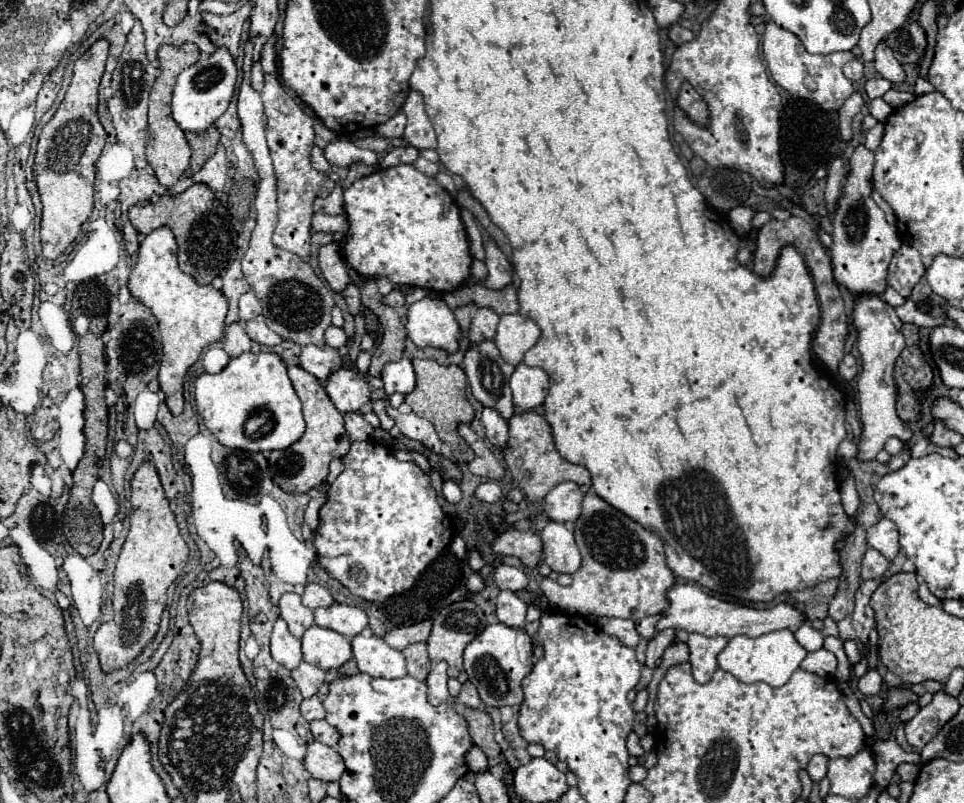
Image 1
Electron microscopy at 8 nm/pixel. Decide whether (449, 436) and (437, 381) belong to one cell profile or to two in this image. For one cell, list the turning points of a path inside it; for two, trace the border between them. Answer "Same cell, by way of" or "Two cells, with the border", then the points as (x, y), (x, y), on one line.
Same cell, by way of (448, 421)

